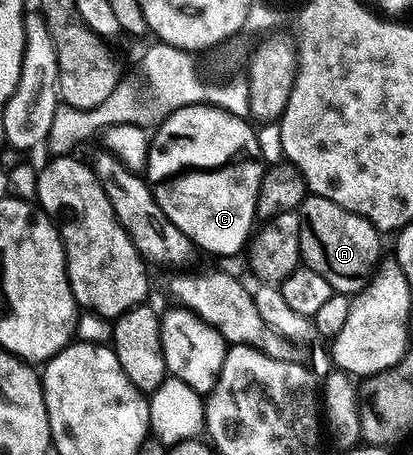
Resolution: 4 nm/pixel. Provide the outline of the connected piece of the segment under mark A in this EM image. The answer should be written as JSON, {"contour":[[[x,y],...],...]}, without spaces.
{"contour":[[[313,194],[303,200],[300,215],[301,263],[316,270],[316,274],[324,274],[335,293],[353,294],[366,287],[384,256],[383,233],[374,228],[372,222],[360,218],[360,214],[352,214],[352,210],[344,210],[344,206],[336,206],[336,202]]]}

